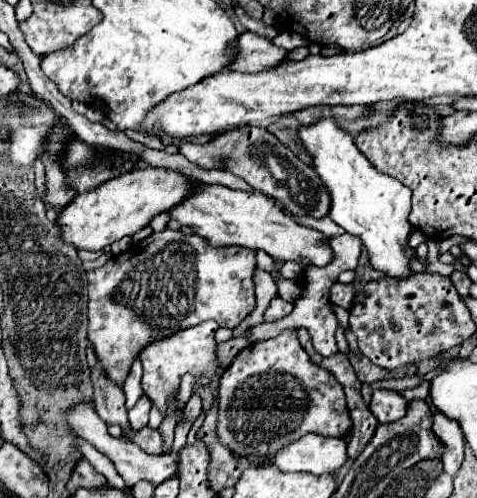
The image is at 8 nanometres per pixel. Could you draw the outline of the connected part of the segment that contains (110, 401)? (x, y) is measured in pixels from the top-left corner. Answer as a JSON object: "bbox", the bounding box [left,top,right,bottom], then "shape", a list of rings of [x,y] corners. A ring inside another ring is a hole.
{"bbox":[92,363,128,429],"shape":[[[100,363],[92,367],[92,383],[94,383],[94,409],[100,419],[106,423],[118,423],[122,429],[128,427],[128,411],[124,407],[124,391],[118,383],[110,381]]]}

